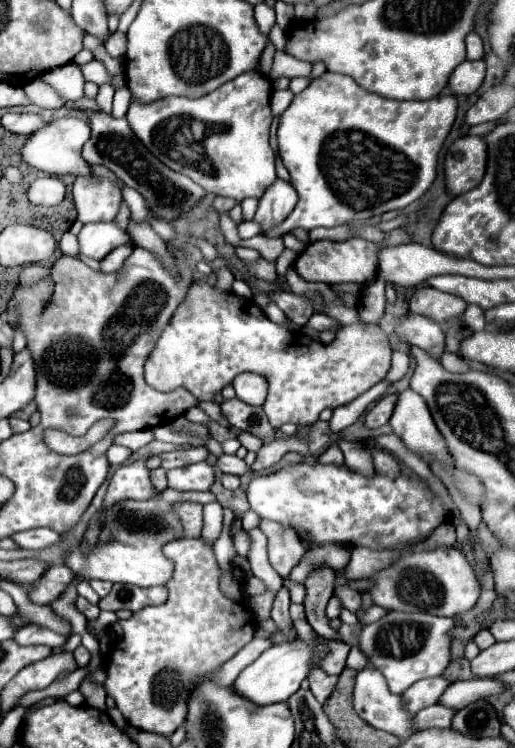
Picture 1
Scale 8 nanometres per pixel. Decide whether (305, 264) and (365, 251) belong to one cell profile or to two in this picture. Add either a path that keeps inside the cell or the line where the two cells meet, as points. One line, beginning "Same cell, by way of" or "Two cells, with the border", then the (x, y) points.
Same cell, by way of (357, 263)

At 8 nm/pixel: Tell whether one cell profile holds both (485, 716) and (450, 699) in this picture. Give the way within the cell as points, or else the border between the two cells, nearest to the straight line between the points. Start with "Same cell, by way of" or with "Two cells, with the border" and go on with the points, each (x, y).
Two cells, with the border (455, 711), (460, 710), (461, 708), (464, 708), (465, 706), (468, 706), (469, 704), (476, 702), (477, 700), (486, 699)

